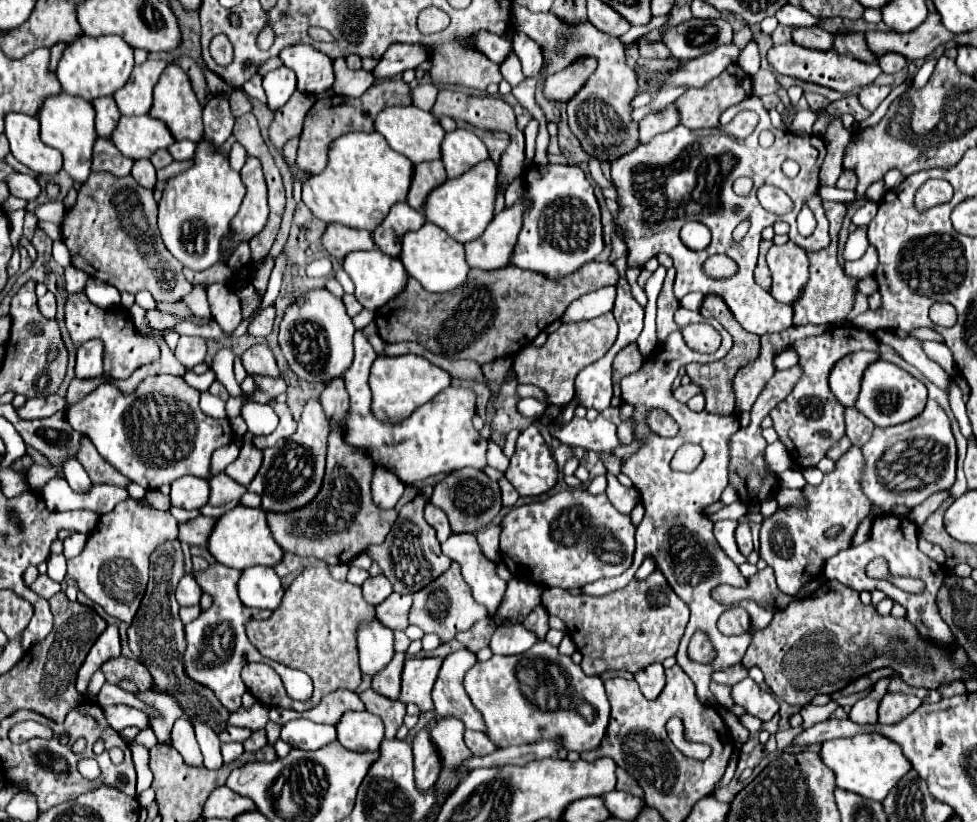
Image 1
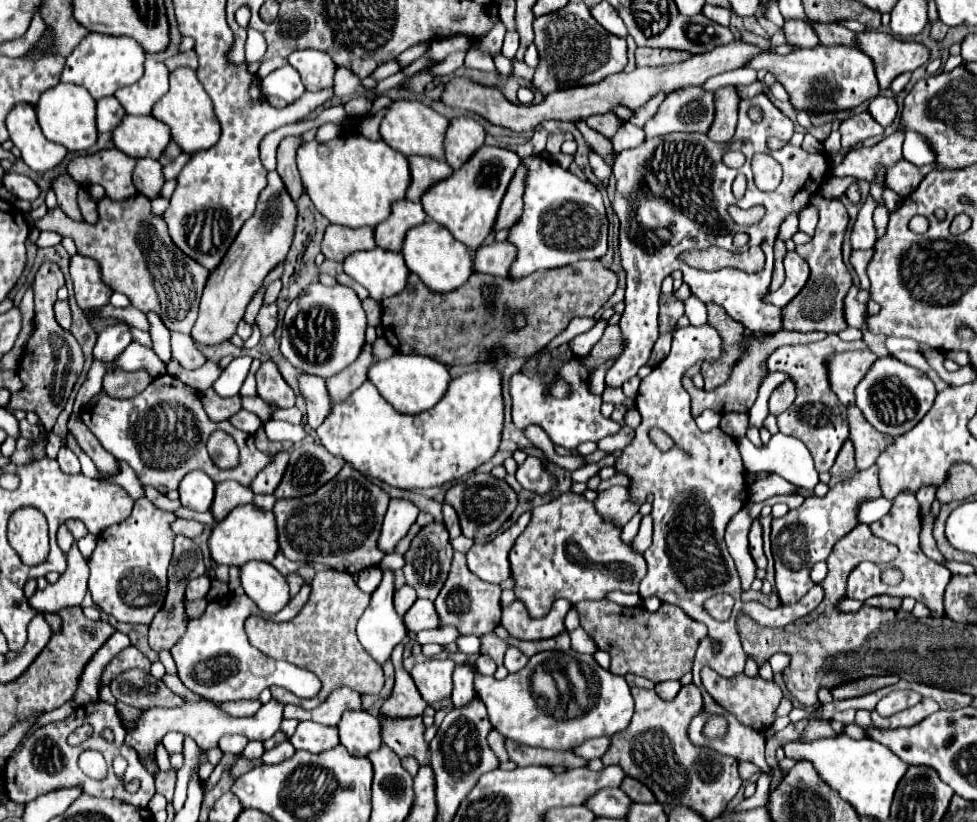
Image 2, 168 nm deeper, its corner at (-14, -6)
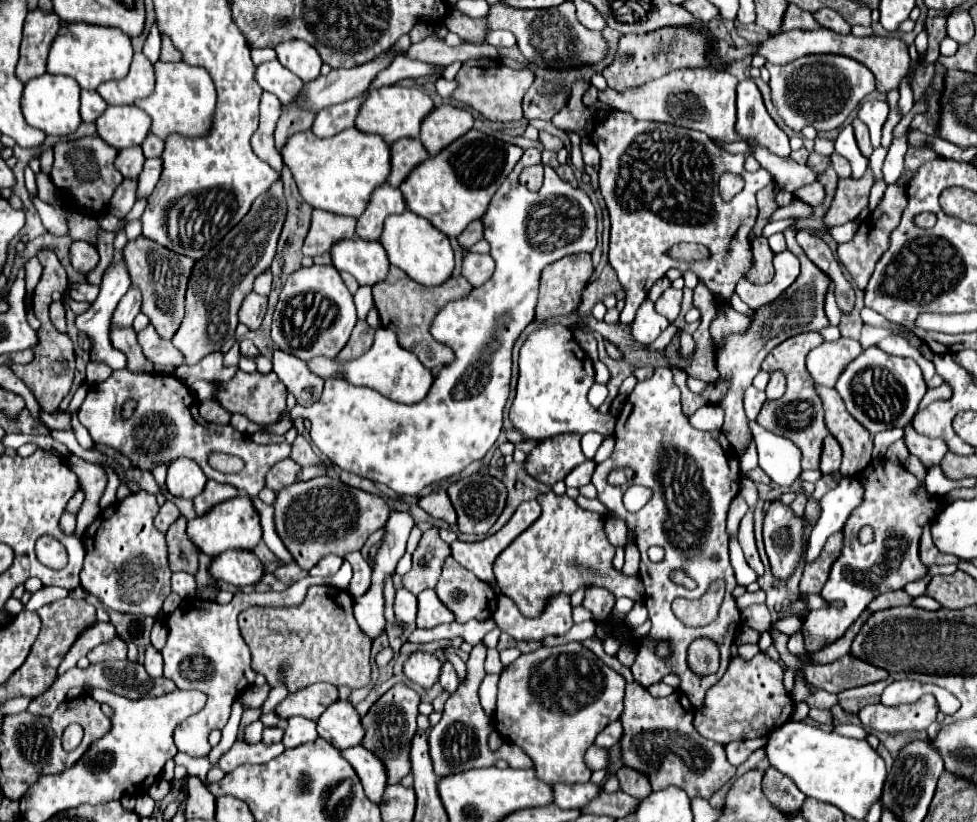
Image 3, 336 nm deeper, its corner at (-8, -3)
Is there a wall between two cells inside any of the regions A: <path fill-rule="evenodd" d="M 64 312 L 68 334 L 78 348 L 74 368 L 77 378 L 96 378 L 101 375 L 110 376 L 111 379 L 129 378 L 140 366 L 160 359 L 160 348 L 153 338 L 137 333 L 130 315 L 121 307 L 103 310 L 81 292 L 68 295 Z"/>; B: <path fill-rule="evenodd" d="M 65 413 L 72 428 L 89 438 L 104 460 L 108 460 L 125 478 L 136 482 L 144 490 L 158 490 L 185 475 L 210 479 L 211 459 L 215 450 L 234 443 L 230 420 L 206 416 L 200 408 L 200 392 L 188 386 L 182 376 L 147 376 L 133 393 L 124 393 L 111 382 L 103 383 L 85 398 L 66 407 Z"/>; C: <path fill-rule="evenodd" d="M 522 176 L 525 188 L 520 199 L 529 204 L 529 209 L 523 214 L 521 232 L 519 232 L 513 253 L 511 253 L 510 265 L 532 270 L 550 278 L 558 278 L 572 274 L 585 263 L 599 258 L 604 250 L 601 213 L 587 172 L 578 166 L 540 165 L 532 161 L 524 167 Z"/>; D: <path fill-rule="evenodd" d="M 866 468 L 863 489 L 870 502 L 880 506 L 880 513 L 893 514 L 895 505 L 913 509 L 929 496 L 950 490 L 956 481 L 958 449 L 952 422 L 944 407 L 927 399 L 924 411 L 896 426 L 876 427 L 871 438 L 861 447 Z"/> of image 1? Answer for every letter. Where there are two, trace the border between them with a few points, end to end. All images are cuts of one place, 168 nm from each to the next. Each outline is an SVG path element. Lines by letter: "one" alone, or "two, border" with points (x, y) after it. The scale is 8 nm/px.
A: two, border (78, 348), (87, 339), (98, 338), (103, 343), (102, 364), (104, 374)
B: one
C: one
D: one

